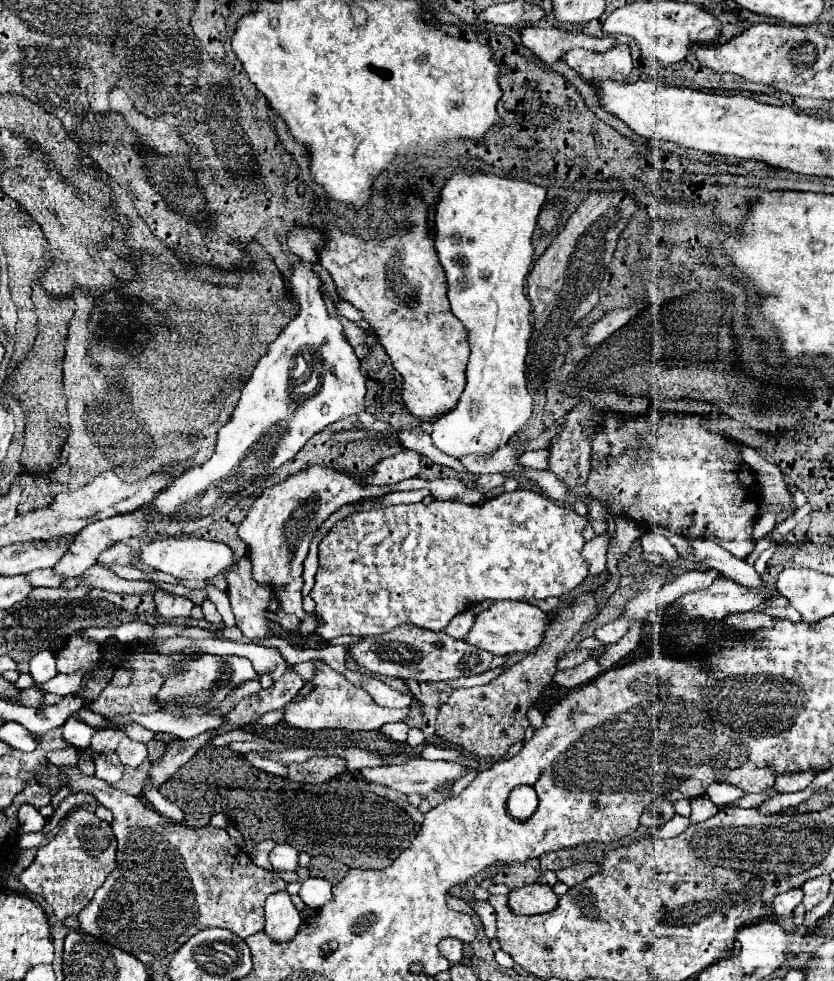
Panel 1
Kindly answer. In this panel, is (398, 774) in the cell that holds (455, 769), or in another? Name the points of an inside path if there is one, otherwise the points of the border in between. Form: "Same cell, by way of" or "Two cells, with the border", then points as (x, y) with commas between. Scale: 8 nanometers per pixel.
Same cell, by way of (426, 774)

